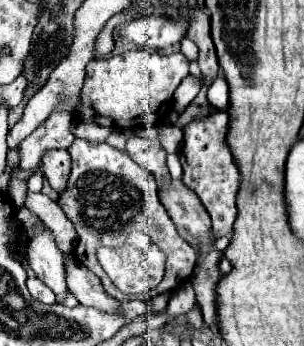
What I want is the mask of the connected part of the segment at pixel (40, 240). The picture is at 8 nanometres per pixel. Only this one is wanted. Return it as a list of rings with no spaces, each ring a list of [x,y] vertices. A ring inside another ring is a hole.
[[[42,227],[28,241],[28,263],[34,269],[36,277],[54,291],[56,303],[64,303],[68,295],[68,287],[64,281],[66,273],[62,265],[62,251],[56,247],[48,227]]]

